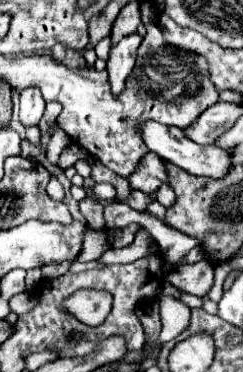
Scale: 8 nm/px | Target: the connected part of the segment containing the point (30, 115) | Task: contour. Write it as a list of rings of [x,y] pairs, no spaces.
[[[28,88],[20,94],[20,122],[24,128],[38,126],[42,114],[44,114],[44,98],[38,88]]]

